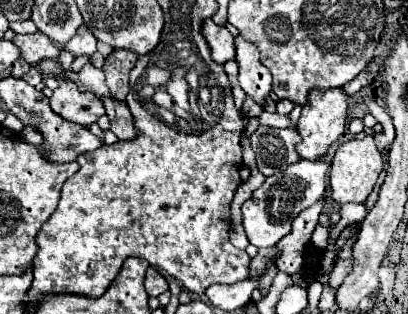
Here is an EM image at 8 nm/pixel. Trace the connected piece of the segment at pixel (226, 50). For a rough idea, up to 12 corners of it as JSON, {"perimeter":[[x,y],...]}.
{"perimeter":[[211,18],[201,26],[211,58],[217,64],[233,60],[235,46],[227,28]]}

